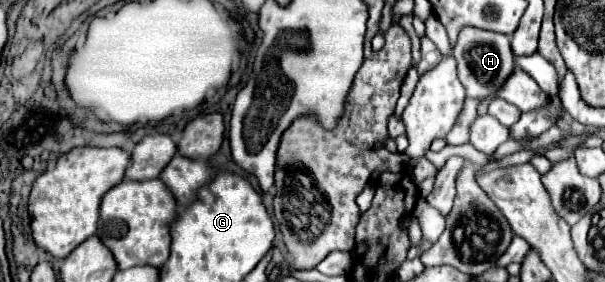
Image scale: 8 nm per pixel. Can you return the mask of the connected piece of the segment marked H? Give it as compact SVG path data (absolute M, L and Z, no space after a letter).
M465 26L463 32L459 32L457 44L455 44L455 60L457 60L459 80L469 98L485 98L493 94L495 90L499 90L499 86L515 68L515 58L509 46L509 36L479 30L473 26Z

